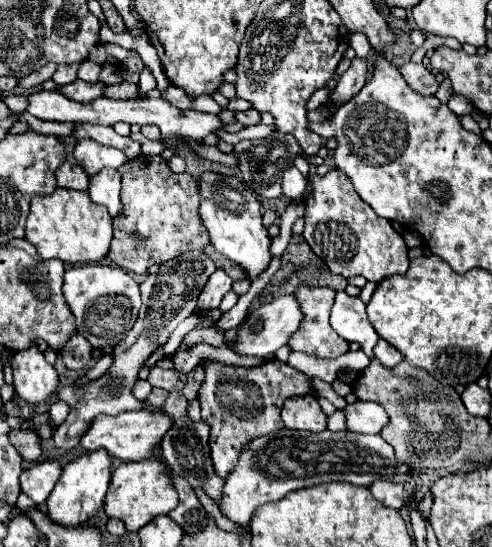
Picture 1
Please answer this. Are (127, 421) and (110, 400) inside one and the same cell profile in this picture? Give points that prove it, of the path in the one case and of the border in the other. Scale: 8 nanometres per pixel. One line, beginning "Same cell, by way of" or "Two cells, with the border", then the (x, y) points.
Two cells, with the border (80, 446), (82, 436), (89, 431), (92, 422), (98, 416), (117, 416), (122, 414), (122, 412), (143, 409), (147, 409), (147, 411), (158, 410)

